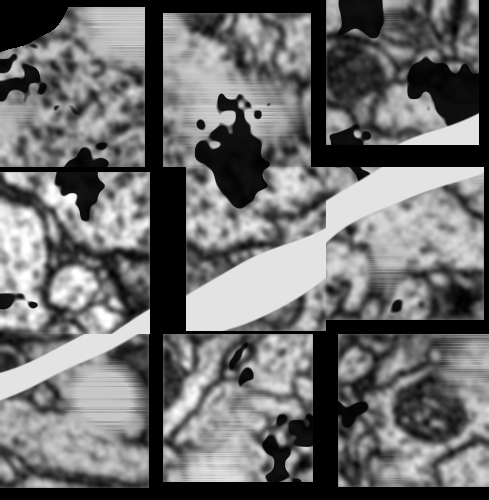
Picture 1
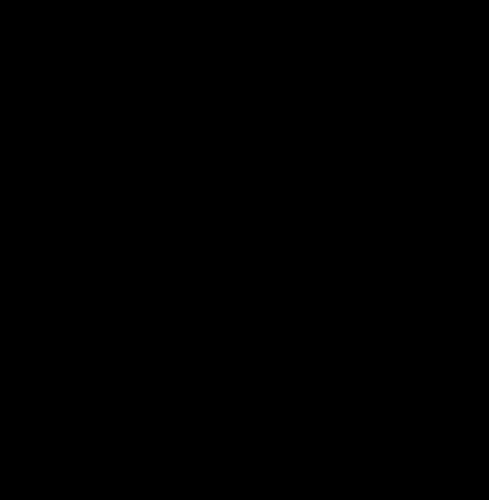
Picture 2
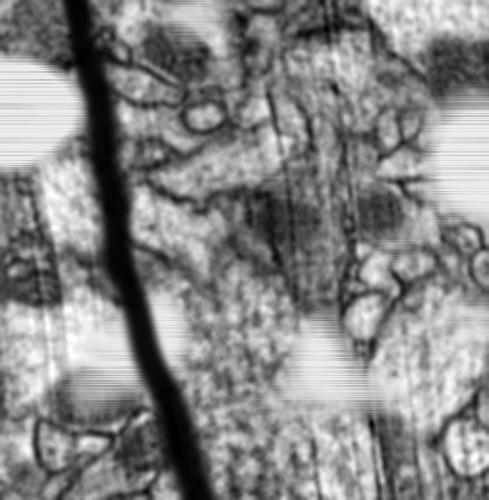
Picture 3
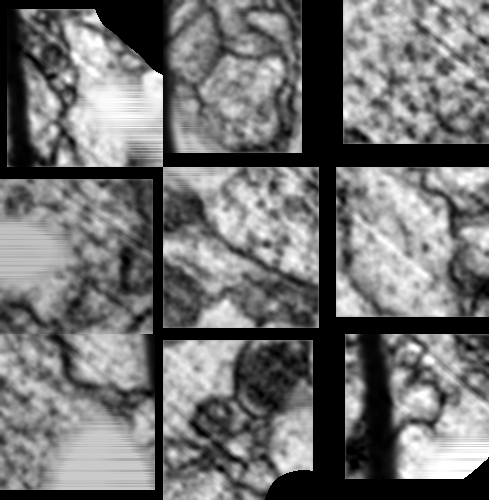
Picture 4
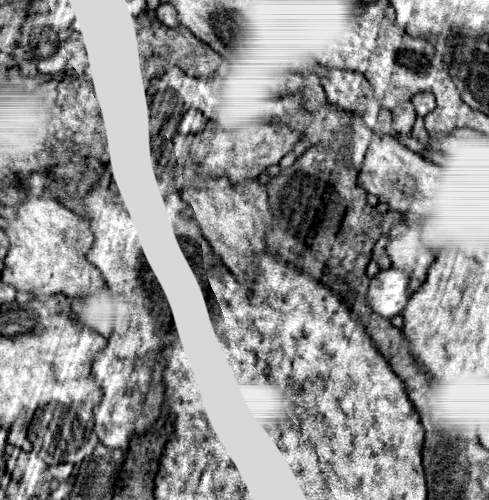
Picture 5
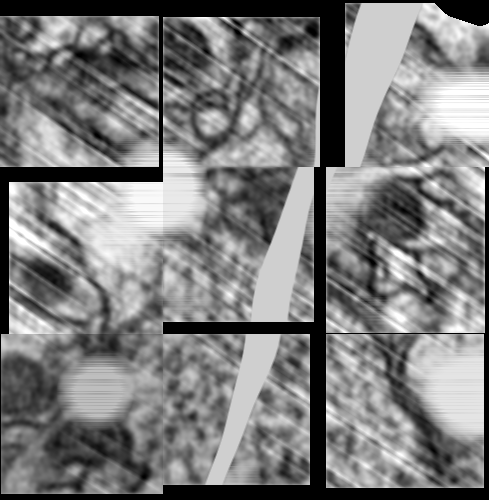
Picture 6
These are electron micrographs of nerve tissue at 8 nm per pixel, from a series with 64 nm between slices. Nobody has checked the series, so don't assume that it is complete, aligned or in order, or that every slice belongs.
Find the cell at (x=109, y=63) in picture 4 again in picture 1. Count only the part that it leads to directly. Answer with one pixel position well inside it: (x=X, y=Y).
(x=79, y=441)

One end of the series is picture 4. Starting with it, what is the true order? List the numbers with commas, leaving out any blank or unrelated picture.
4, 1, 6, 3, 5

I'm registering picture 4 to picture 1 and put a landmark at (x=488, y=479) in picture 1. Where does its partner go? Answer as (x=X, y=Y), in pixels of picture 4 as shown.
(x=414, y=470)

